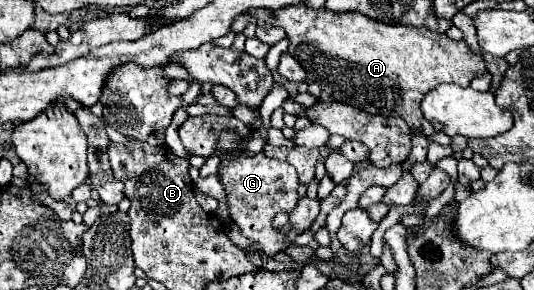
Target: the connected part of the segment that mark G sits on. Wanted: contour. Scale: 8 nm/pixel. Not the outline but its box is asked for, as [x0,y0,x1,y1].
[219,152,299,256]

